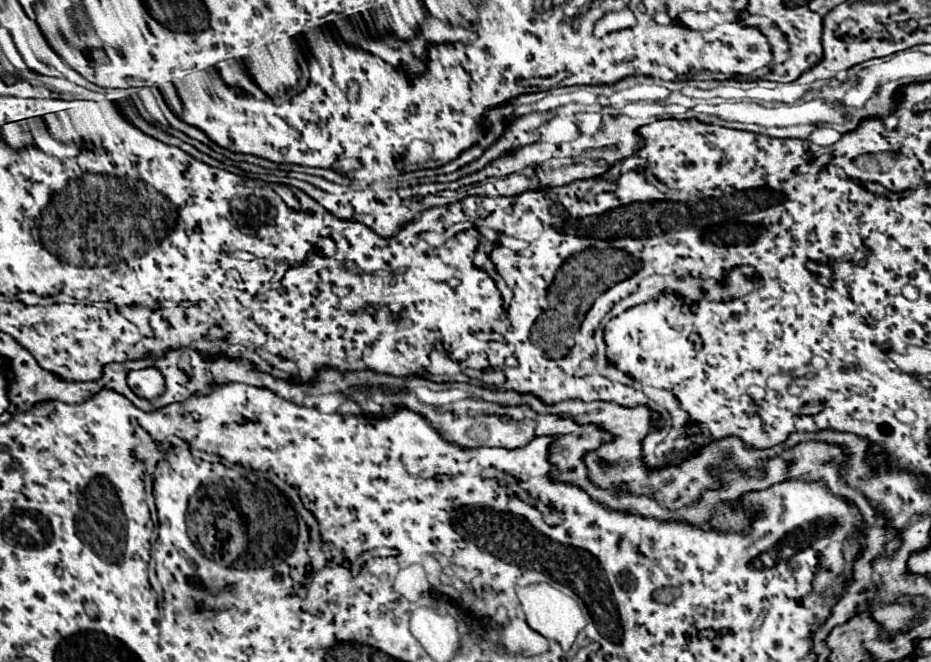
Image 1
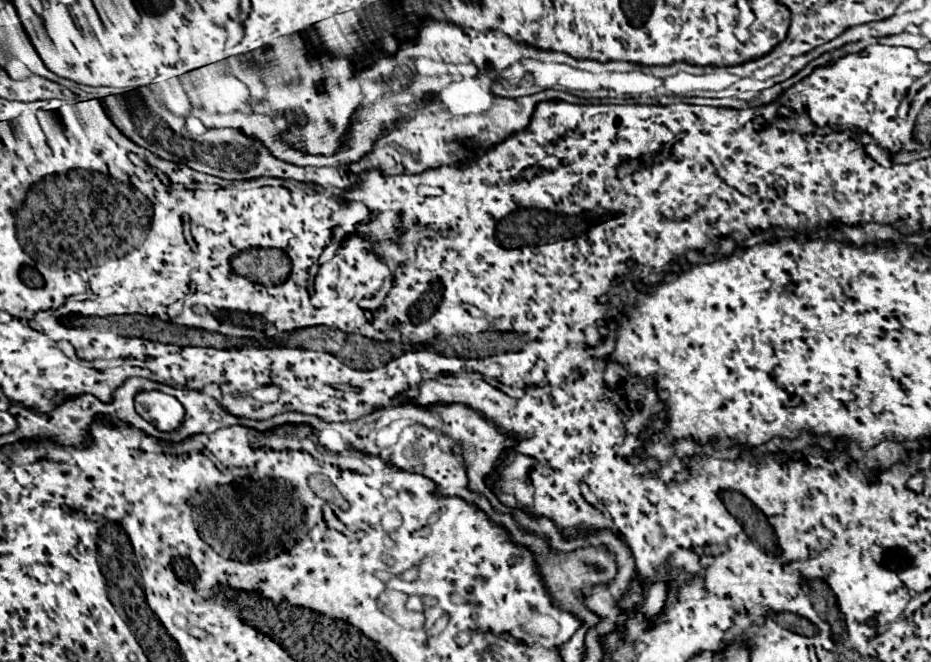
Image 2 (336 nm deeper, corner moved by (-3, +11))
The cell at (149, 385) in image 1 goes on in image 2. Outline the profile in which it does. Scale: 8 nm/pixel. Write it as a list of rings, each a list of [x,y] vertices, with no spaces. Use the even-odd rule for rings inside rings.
[[[140,390],[136,394],[136,412],[152,422],[158,430],[174,430],[180,426],[184,418],[184,408],[182,404],[160,390]]]

